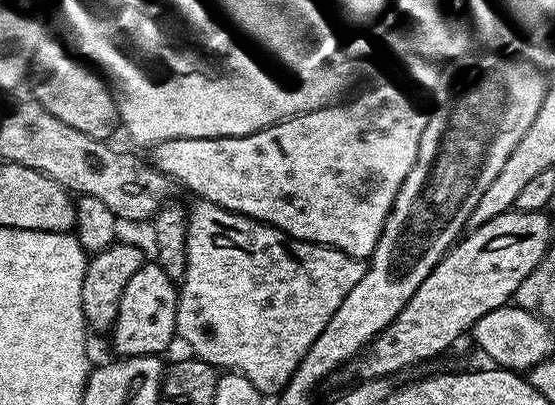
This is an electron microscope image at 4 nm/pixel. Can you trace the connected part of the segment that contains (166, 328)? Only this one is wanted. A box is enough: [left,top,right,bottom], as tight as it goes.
[111,262,179,357]

